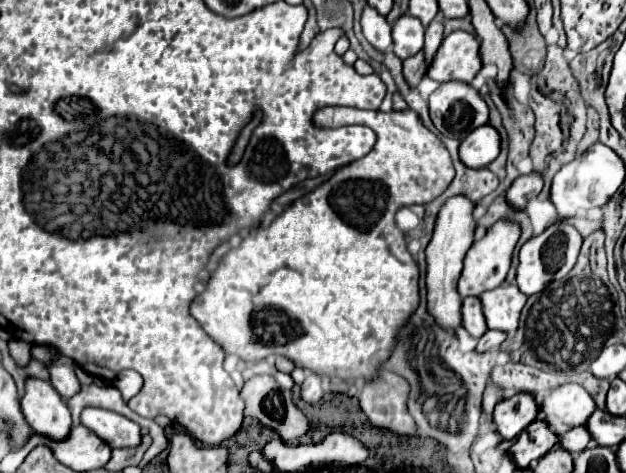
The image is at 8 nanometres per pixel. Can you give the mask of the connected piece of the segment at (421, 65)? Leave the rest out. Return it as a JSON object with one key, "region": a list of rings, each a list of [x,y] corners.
{"region":[[[419,50],[417,56],[407,58],[407,60],[403,62],[403,72],[405,72],[405,78],[409,78],[409,86],[417,86],[417,84],[421,82],[421,78],[423,78],[425,72],[427,72],[423,50]]]}

